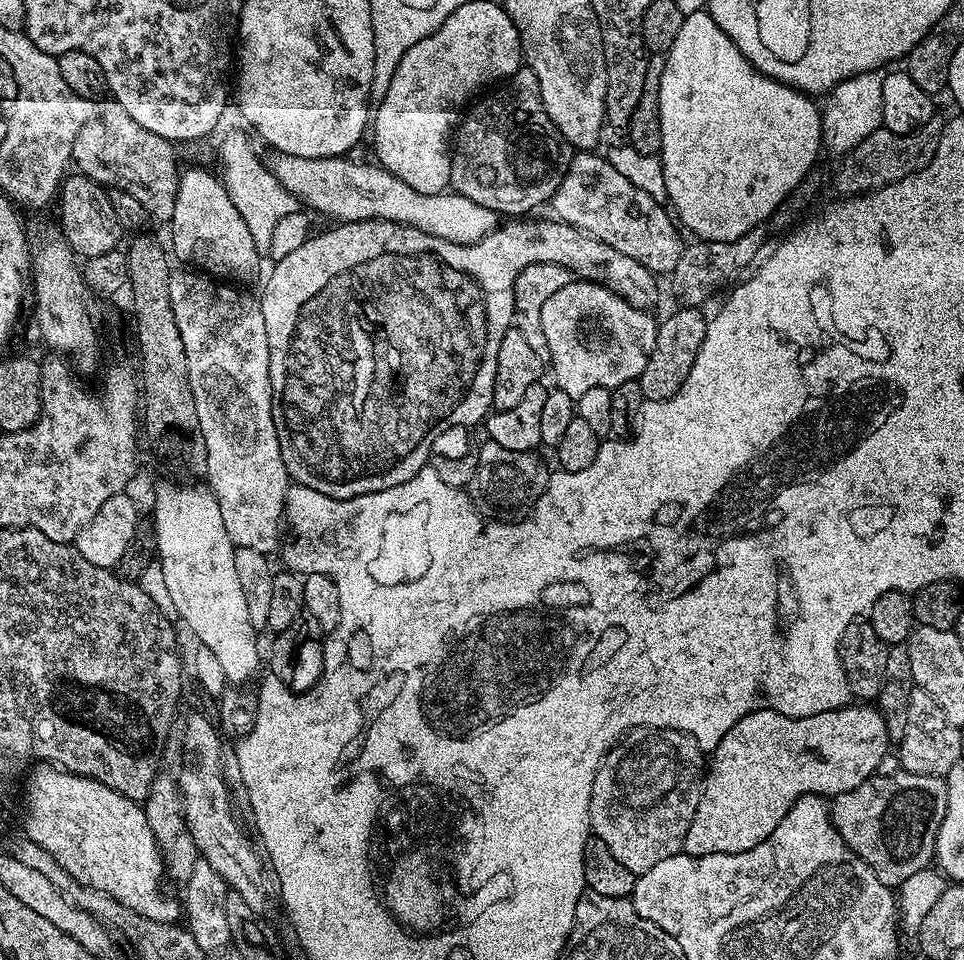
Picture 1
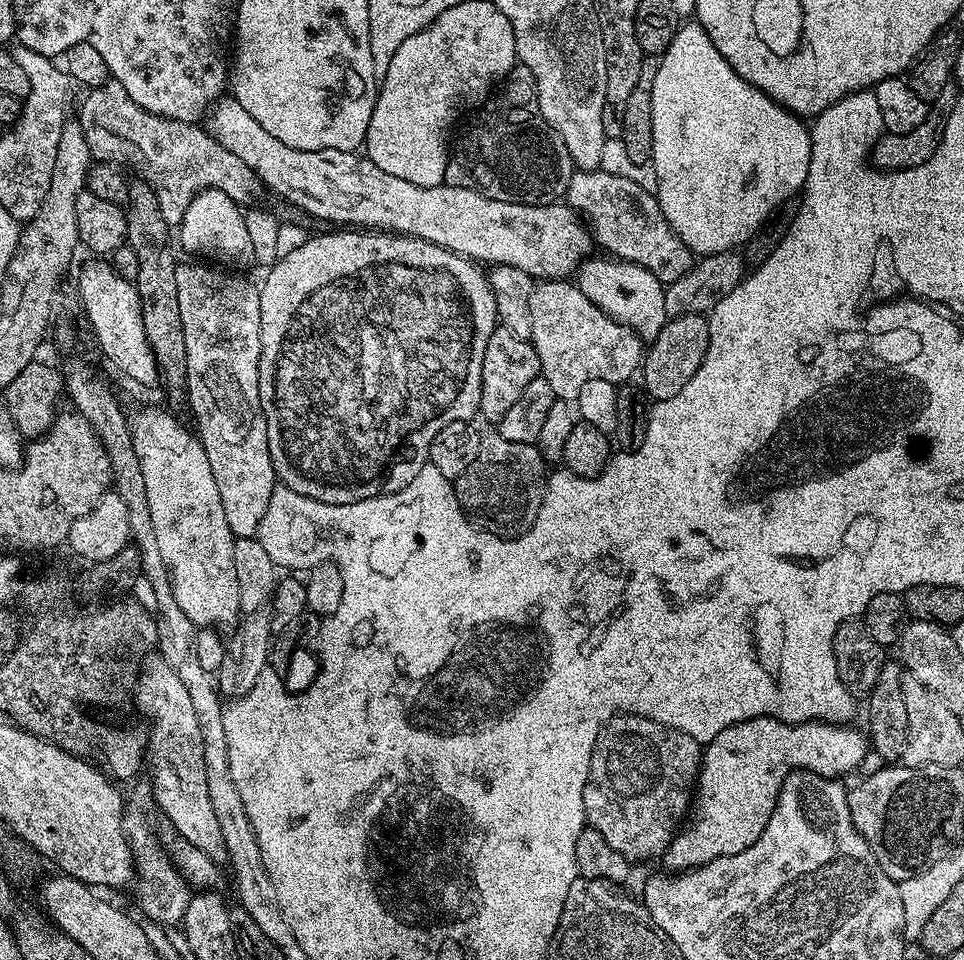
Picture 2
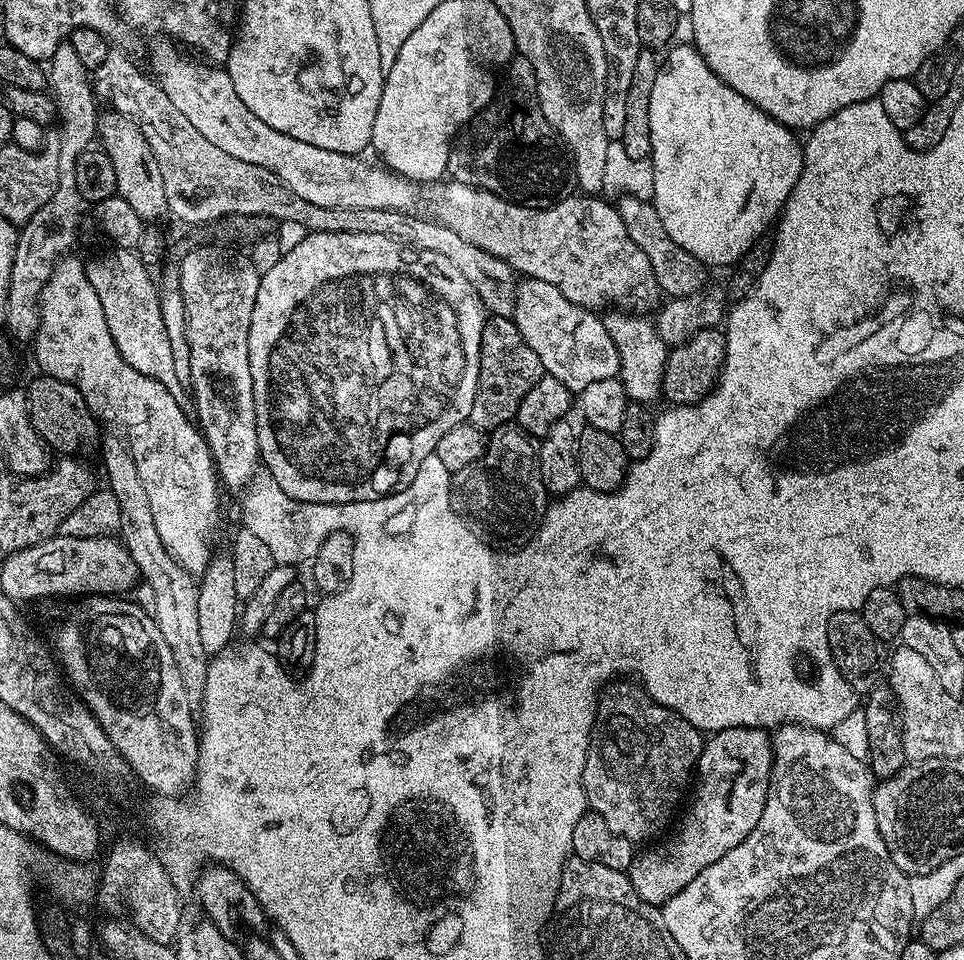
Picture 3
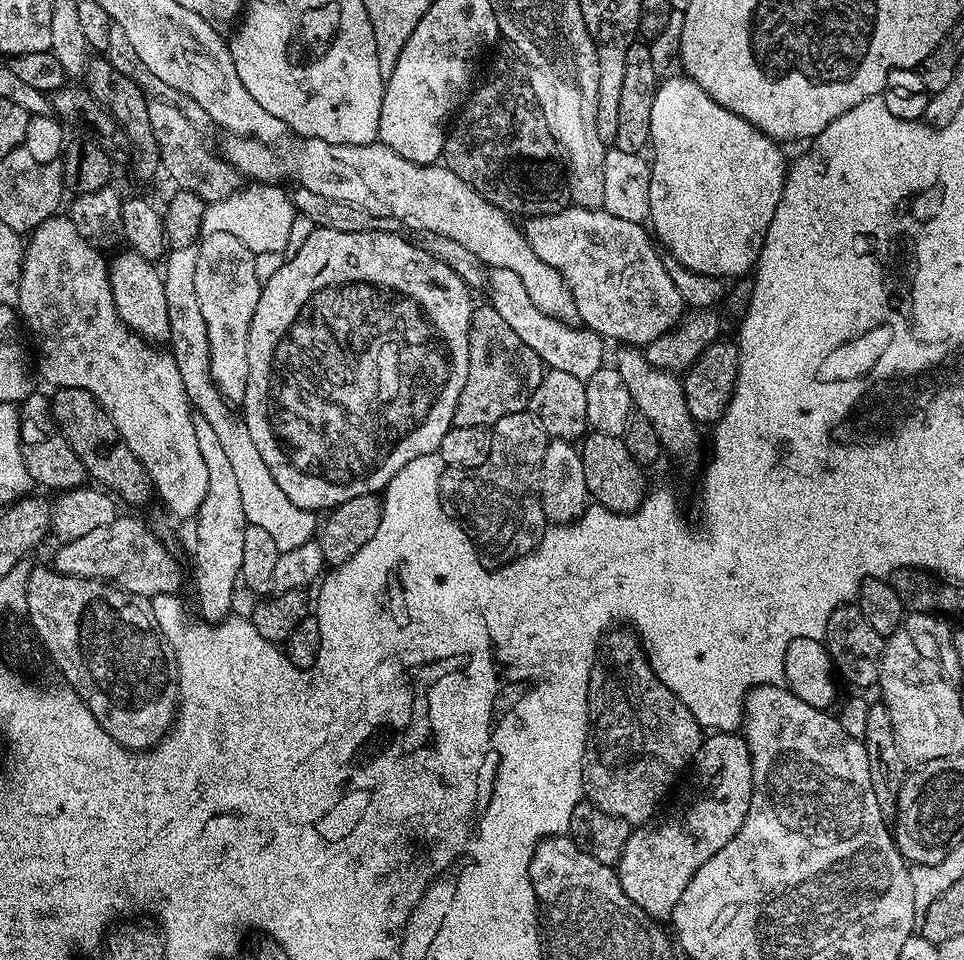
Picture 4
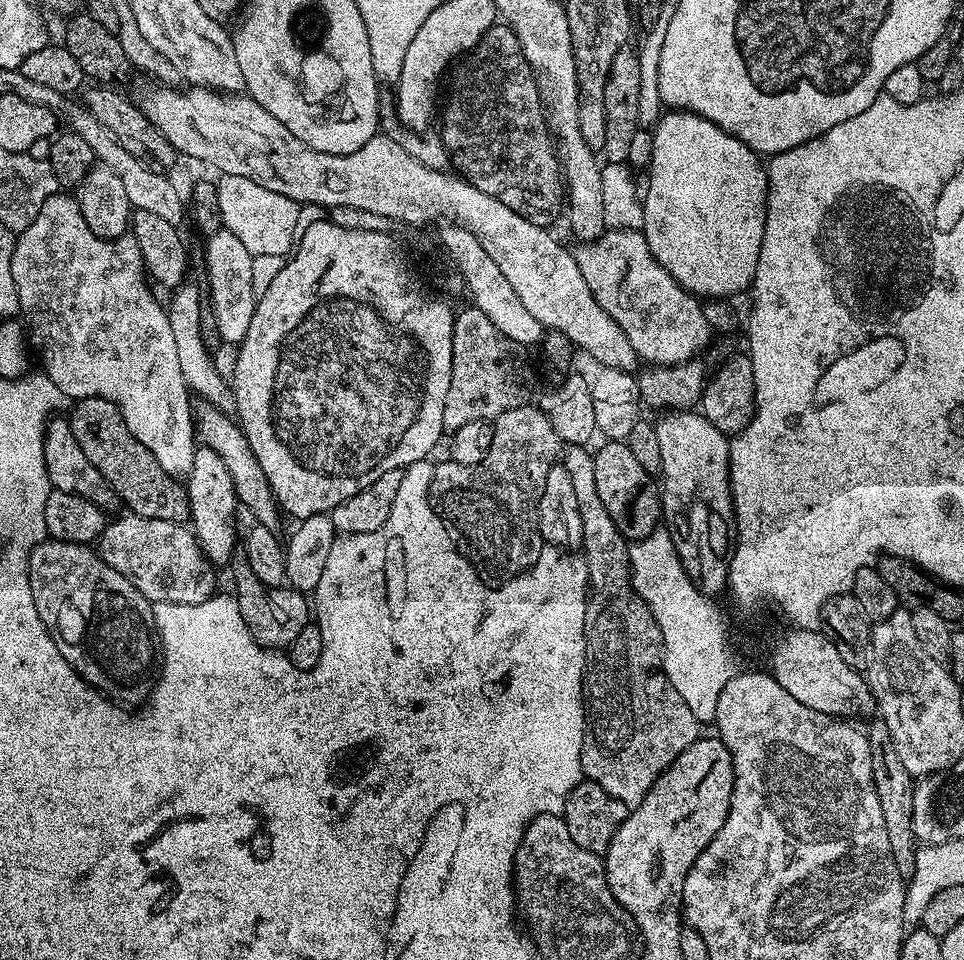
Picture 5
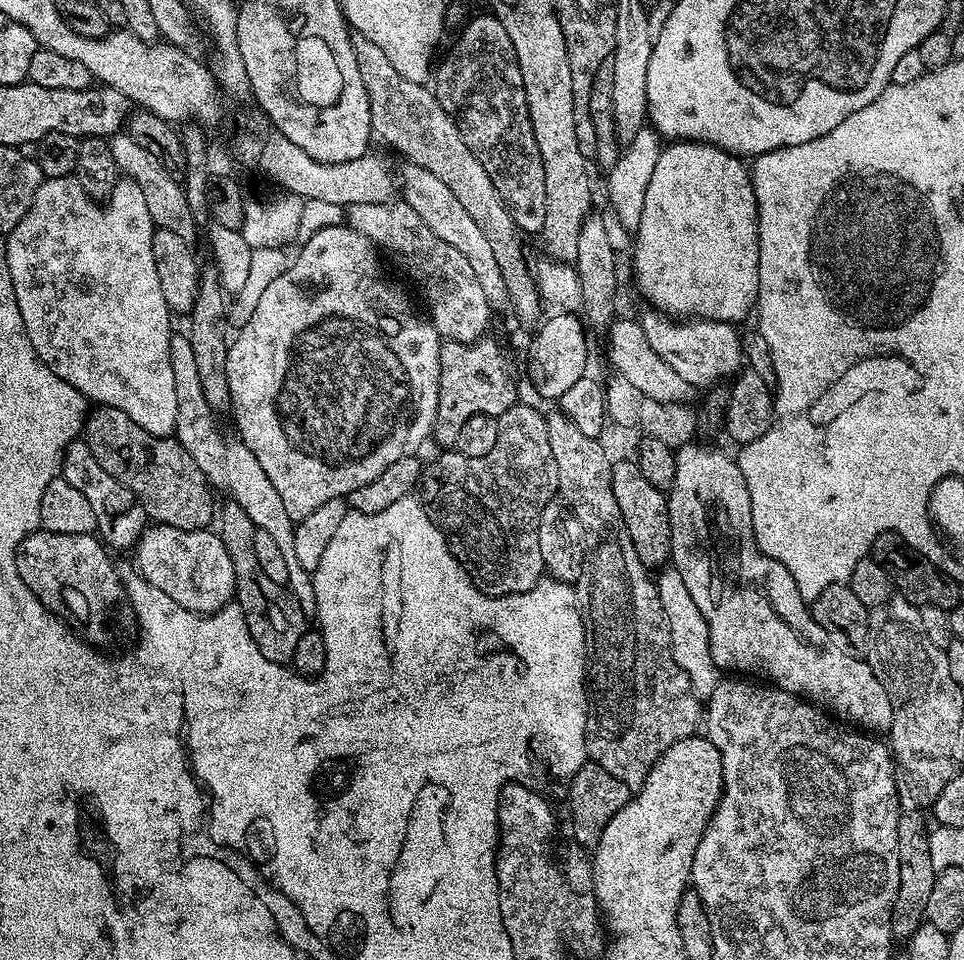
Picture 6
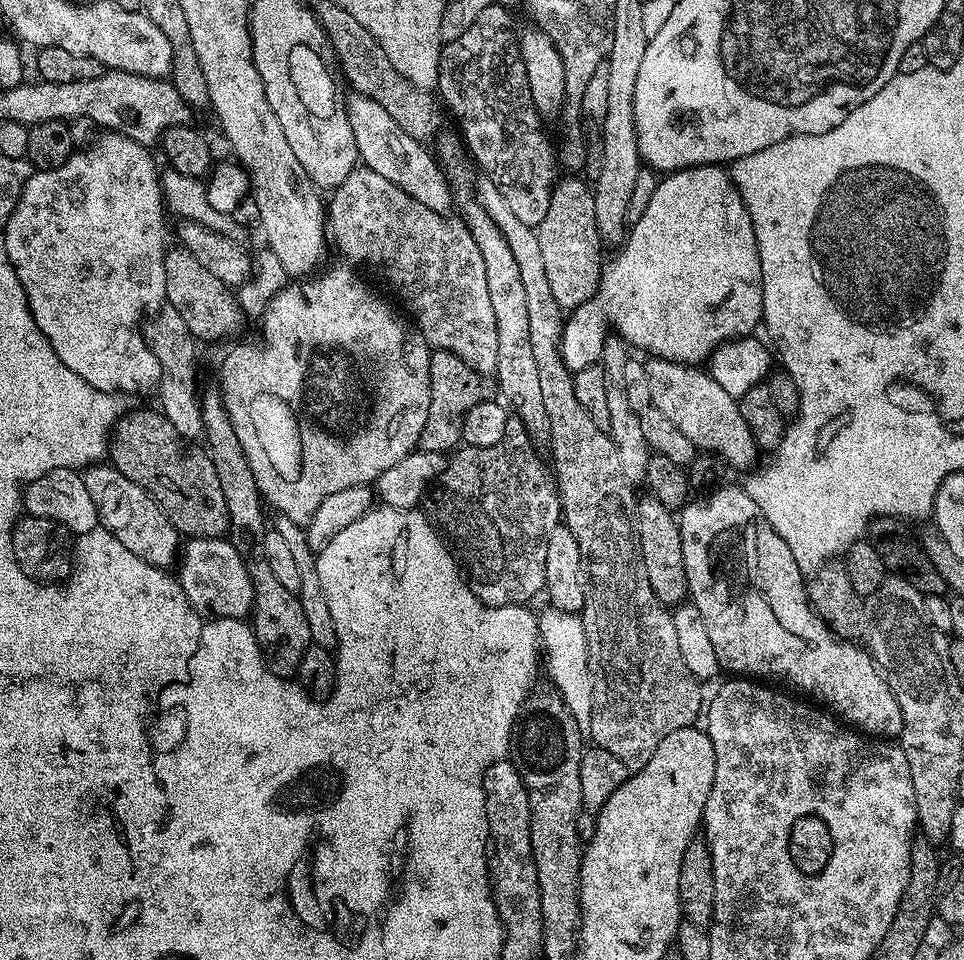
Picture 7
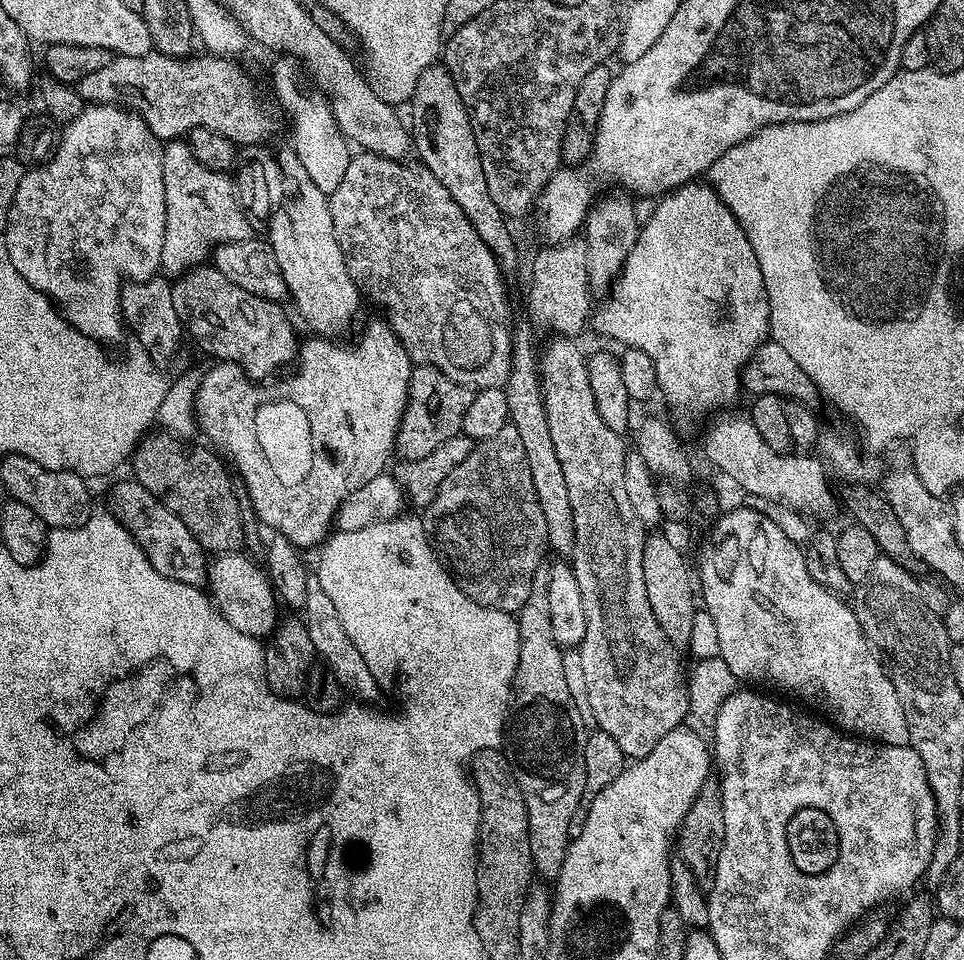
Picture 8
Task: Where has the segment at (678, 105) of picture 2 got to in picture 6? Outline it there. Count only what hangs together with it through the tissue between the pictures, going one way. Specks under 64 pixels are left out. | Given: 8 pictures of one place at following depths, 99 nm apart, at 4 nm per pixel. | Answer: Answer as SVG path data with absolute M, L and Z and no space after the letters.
M682 140L661 147L660 157L655 163L654 174L651 175L650 186L646 191L646 202L642 211L641 225L634 233L634 251L632 268L636 271L636 284L640 292L649 300L655 311L667 314L672 318L699 318L701 320L723 320L737 322L744 315L751 313L756 307L758 294L758 258L760 243L758 242L758 210L754 198L752 173L749 165L741 157L732 156L726 150L715 148L712 144L698 144L694 140Z

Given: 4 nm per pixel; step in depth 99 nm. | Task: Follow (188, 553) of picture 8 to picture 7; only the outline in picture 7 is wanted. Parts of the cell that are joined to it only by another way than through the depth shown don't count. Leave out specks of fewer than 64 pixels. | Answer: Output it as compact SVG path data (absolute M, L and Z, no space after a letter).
M97 462L85 469L82 475L90 498L94 498L99 527L105 528L130 554L138 554L142 562L155 568L171 569L177 563L182 548L180 531L168 520L168 515L160 509L160 504L138 482L130 482L126 474L108 462Z

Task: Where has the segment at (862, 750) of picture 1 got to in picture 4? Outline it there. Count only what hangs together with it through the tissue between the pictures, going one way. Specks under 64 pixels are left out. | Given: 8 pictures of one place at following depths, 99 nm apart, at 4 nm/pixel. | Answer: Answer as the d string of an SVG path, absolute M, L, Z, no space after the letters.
M736 732L705 735L694 761L695 768L700 797L685 810L684 820L664 820L661 824L652 822L637 827L630 834L618 865L626 898L661 922L671 917L678 898L682 898L682 890L690 886L690 878L738 834L750 808L752 763L743 735Z

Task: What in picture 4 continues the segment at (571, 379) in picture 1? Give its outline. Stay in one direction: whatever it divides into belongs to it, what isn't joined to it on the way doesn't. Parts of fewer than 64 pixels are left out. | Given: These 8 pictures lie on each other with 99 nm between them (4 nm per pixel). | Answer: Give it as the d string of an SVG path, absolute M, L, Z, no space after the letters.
M505 268L491 269L486 276L486 288L487 291L492 291L490 302L494 310L498 310L498 315L513 328L514 334L518 334L518 338L522 338L522 342L526 342L526 346L530 346L530 350L534 350L534 354L538 354L538 358L548 368L574 374L574 378L586 381L605 367L605 337L599 332L593 332L591 328L573 326L542 314L542 310L538 310L538 306L530 302L530 294L526 294L526 286L522 286L522 278L518 278L518 274L510 274L510 270Z

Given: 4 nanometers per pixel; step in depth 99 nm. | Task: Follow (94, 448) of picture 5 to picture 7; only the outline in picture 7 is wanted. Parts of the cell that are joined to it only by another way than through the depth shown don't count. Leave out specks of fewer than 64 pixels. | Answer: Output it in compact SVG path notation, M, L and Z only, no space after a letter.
M144 408L141 412L125 411L117 420L110 433L108 456L112 467L117 468L130 482L138 482L160 504L160 509L168 515L170 523L180 531L181 537L221 538L228 531L226 498L222 495L222 482L218 482L218 473L214 471L214 462L210 462L207 451L193 441L184 439L159 410Z

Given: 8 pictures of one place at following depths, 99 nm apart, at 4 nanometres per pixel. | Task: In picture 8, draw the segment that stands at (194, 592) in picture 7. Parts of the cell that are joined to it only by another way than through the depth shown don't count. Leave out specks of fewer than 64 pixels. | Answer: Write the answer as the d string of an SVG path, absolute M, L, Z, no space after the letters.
M237 550L217 555L208 565L206 588L216 611L226 618L226 622L230 622L230 626L234 626L234 630L242 630L242 634L247 636L267 638L276 629L282 616L276 609L276 590L268 579L267 571L242 553Z

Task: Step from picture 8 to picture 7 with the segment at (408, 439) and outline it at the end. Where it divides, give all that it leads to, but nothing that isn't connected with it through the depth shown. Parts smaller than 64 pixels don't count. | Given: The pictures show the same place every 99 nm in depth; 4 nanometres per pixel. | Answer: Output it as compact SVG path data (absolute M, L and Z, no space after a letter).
M433 351L430 358L430 410L426 414L426 426L422 426L419 451L451 453L461 443L466 410L478 406L478 402L493 399L497 392L496 381L491 375L466 366L466 362L452 352Z

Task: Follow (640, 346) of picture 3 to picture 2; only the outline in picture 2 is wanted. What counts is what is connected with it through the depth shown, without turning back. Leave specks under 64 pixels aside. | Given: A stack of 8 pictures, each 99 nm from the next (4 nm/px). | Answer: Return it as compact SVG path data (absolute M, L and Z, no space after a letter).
M596 259L586 260L580 272L584 278L582 287L588 293L590 302L594 302L594 306L602 309L612 320L618 321L623 328L635 332L641 341L651 342L658 338L658 334L670 319L664 297L665 285L658 278L654 278L650 270L632 263L631 260Z

